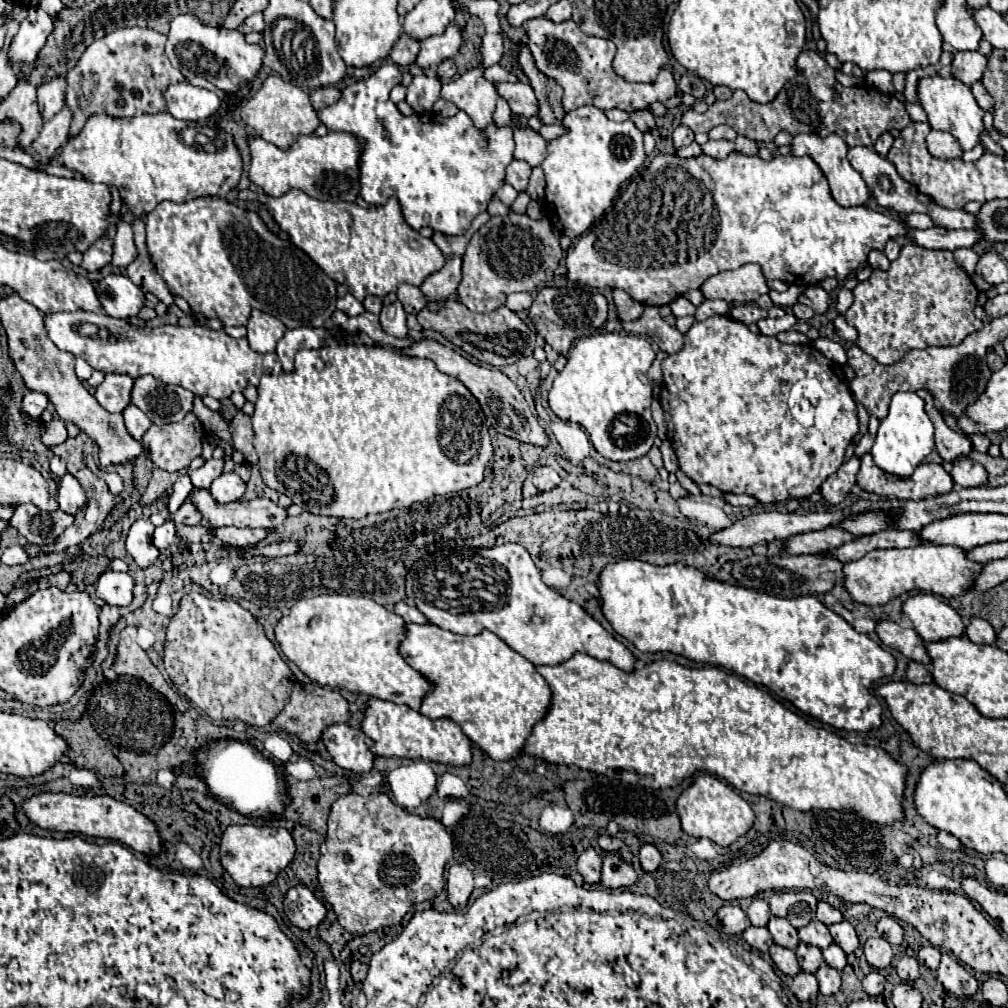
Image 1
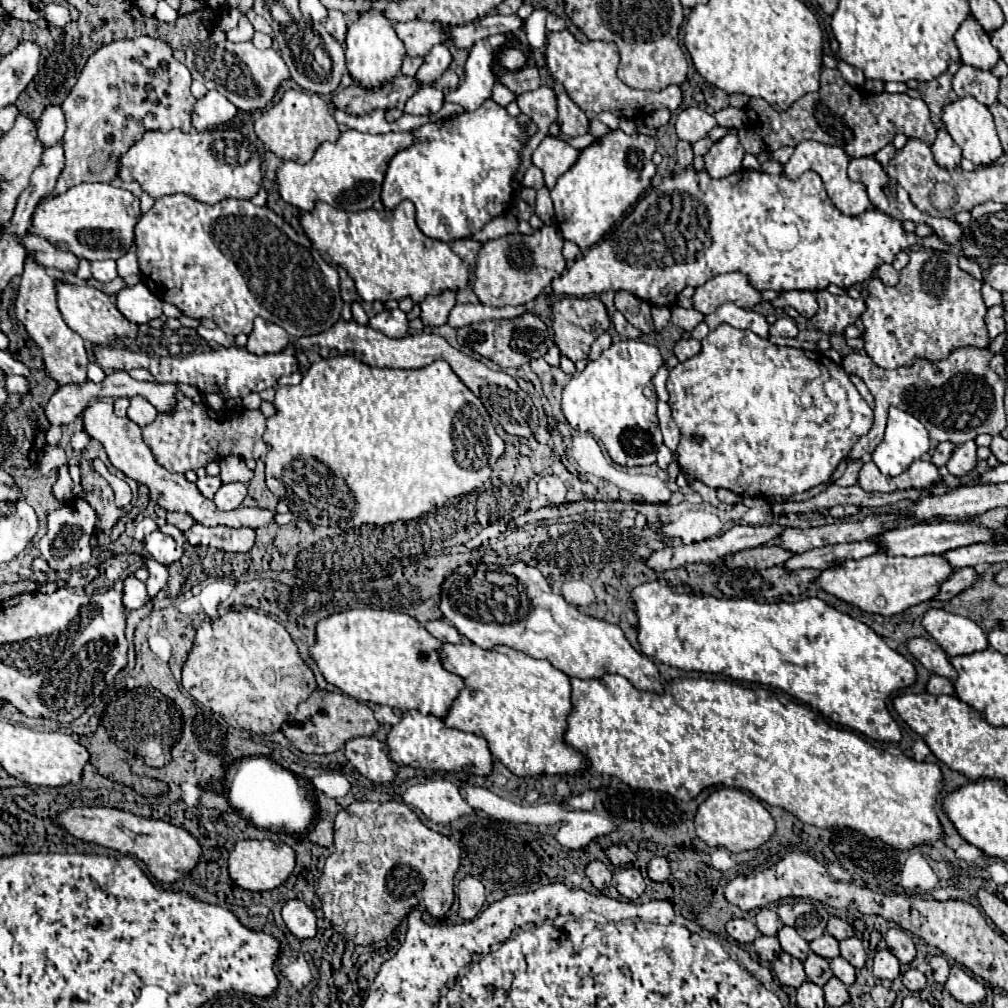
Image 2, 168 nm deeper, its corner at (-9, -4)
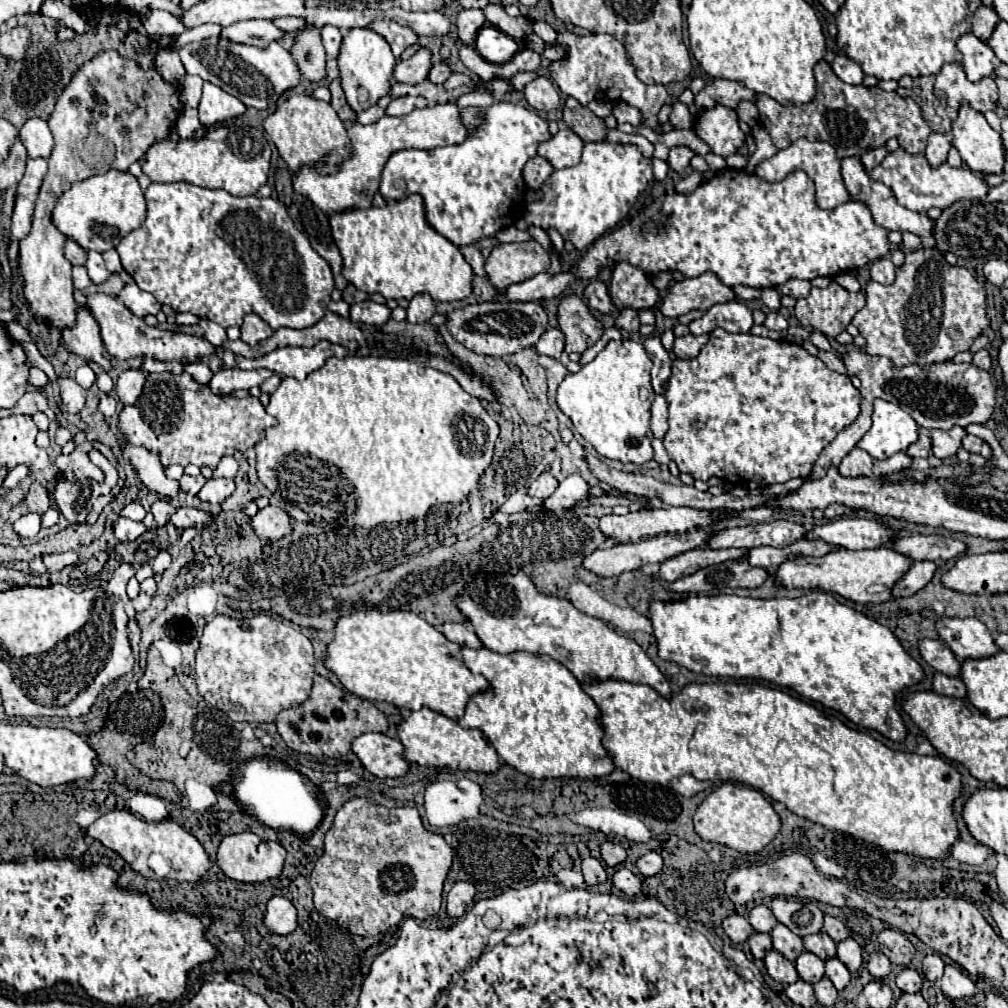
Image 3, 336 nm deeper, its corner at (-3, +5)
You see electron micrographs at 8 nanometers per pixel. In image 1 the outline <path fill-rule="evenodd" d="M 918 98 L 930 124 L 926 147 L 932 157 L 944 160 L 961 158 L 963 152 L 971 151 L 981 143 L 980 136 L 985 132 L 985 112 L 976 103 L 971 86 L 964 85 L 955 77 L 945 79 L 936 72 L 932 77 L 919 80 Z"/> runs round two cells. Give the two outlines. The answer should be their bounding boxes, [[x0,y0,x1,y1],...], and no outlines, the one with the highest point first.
[[919,72,985,152],[926,128,963,160]]

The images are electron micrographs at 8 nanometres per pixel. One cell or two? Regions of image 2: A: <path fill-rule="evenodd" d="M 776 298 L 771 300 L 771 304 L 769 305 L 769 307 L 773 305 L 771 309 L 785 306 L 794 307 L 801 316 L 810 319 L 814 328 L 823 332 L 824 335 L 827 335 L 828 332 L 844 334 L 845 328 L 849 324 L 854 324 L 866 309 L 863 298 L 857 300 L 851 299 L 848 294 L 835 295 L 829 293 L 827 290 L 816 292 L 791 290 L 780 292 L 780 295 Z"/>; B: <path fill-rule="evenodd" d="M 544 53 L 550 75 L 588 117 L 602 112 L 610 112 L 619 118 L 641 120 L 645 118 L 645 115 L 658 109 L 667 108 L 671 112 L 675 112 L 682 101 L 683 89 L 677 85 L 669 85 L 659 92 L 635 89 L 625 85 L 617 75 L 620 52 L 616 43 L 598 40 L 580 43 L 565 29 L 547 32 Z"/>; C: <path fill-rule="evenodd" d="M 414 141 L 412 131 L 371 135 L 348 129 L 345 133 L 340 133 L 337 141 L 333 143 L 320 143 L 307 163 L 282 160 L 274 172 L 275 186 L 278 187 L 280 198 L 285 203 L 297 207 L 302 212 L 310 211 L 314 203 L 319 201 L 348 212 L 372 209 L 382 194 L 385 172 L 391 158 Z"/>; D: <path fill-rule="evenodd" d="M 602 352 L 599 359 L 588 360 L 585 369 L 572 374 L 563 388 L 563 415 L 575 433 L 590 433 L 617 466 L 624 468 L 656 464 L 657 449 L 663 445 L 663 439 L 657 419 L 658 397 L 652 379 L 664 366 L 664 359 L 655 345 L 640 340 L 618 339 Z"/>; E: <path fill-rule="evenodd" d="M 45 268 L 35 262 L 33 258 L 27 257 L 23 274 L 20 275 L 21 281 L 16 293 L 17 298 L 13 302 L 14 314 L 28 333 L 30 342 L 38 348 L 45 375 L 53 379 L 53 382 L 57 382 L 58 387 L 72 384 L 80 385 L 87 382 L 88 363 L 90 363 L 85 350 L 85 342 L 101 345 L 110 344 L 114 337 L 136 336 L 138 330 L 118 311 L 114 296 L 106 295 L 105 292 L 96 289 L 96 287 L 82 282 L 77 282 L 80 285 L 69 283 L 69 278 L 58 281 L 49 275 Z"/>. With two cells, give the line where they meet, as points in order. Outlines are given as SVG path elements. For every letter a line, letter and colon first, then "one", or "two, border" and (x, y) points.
A: two, border (816, 292), (817, 309), (811, 319)
B: one
C: one
D: one
E: two, border (58, 281), (55, 284), (58, 311), (64, 322), (85, 341)

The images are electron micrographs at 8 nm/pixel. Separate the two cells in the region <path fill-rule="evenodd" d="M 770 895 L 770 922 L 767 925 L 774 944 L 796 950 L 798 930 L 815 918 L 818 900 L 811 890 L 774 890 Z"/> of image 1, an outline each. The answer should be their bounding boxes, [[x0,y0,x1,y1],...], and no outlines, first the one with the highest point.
[[769,890,818,930],[767,916,800,950]]

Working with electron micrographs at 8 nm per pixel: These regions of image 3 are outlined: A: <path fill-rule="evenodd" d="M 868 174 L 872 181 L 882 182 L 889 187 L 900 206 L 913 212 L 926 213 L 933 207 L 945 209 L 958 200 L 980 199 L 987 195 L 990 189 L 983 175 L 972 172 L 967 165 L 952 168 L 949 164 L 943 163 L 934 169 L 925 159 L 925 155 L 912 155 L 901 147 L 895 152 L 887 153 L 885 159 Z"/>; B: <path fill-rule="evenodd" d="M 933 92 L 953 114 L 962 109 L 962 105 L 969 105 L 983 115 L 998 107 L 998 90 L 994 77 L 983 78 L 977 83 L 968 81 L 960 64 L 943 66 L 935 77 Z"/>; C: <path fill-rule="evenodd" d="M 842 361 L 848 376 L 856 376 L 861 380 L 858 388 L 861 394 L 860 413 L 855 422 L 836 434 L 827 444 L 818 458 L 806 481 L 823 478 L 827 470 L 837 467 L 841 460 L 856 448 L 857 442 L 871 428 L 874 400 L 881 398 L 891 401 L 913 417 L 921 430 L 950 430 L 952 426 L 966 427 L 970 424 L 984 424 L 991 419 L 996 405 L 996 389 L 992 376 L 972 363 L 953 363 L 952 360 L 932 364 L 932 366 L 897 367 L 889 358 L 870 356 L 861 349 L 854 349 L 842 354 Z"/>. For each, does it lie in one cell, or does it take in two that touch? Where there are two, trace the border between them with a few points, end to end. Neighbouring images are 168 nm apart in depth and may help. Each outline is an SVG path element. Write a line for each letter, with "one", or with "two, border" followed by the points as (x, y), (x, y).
A: one
B: one
C: one

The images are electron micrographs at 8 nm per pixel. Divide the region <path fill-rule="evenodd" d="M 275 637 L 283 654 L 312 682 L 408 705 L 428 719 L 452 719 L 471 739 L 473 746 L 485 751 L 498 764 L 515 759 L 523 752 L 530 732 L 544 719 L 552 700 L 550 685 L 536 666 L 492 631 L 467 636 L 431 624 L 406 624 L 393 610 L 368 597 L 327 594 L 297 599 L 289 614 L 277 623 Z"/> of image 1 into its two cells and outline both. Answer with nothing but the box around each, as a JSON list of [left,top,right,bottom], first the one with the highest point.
[[275,594,435,710],[399,624,552,764]]

